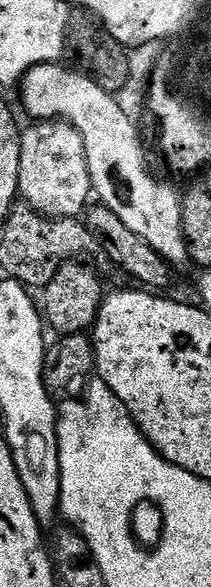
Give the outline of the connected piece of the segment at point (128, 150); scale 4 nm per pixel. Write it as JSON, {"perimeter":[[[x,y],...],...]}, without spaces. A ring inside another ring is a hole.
{"perimeter":[[[47,62],[41,66],[35,66],[30,68],[26,73],[22,81],[19,83],[18,91],[20,90],[20,98],[24,101],[24,106],[28,109],[29,119],[32,120],[59,120],[61,122],[68,122],[74,128],[78,128],[78,132],[82,136],[82,140],[86,144],[86,154],[88,156],[88,167],[90,168],[90,176],[92,177],[92,189],[94,191],[95,197],[99,199],[103,205],[110,208],[110,212],[114,212],[114,216],[118,216],[118,220],[122,220],[122,224],[126,224],[126,228],[130,228],[130,232],[138,232],[138,236],[142,236],[142,240],[146,240],[146,244],[150,244],[152,248],[157,250],[166,261],[173,268],[180,268],[183,262],[187,263],[189,261],[188,257],[188,241],[184,238],[184,229],[182,228],[182,194],[181,191],[176,191],[174,187],[168,182],[159,182],[158,179],[152,175],[152,170],[148,167],[148,158],[144,155],[144,146],[140,143],[140,134],[136,129],[138,129],[137,123],[131,122],[127,118],[125,113],[119,107],[116,102],[115,97],[109,91],[102,89],[93,78],[88,78],[85,74],[81,74],[79,69],[71,68],[72,70],[67,70],[64,64],[57,64],[54,62]]]}

